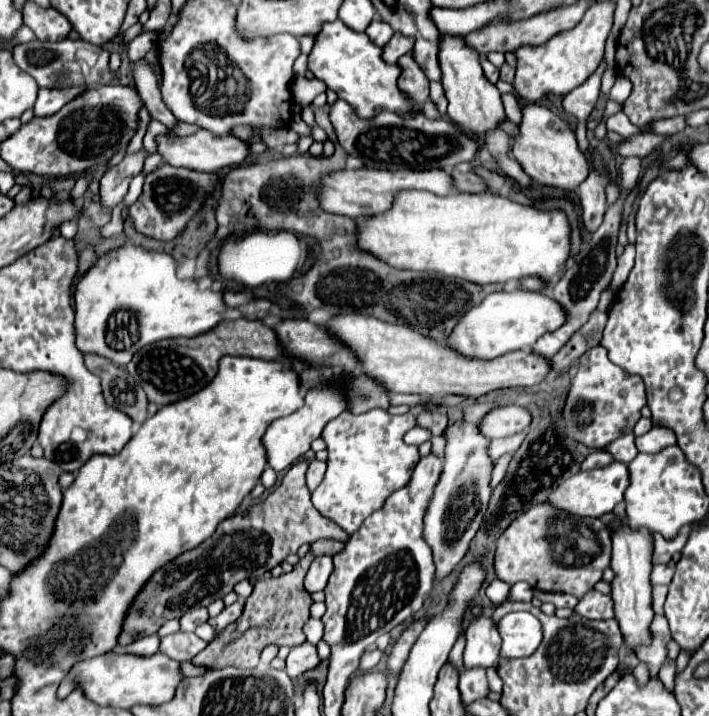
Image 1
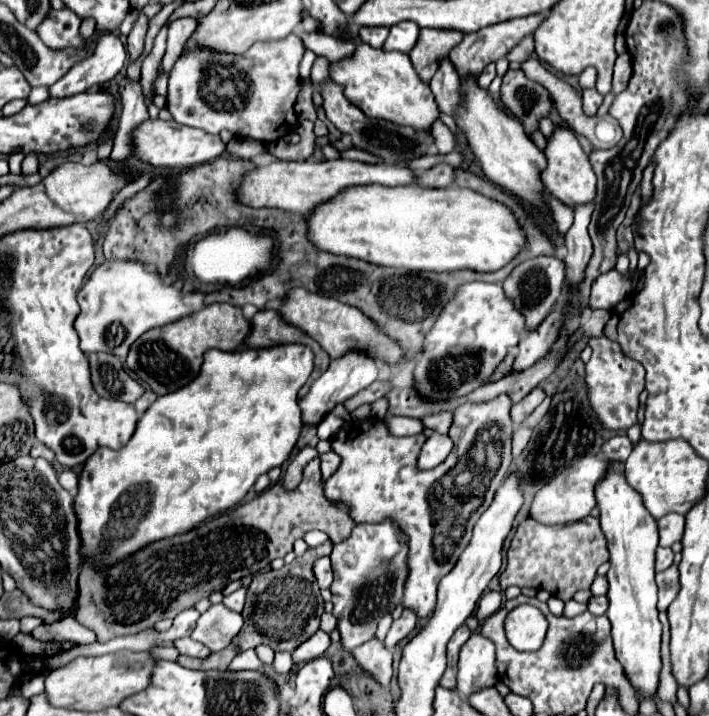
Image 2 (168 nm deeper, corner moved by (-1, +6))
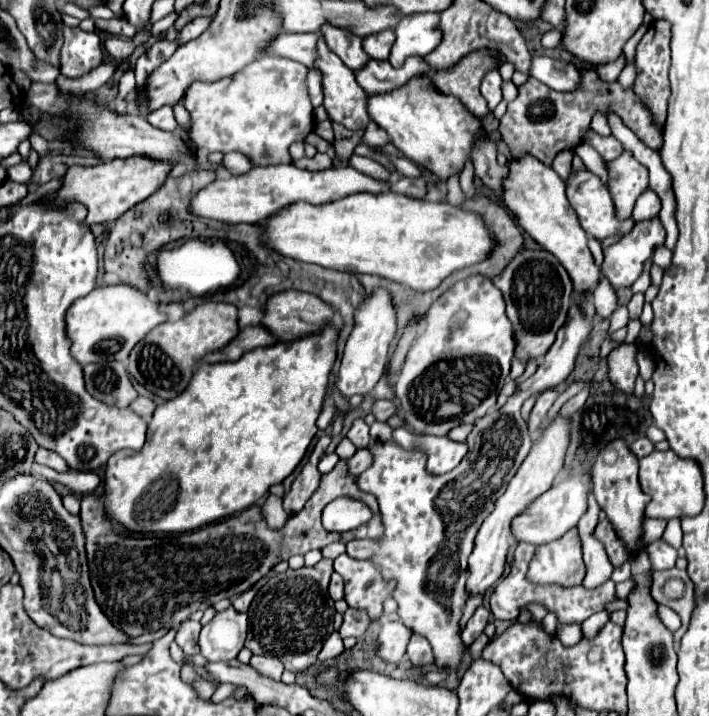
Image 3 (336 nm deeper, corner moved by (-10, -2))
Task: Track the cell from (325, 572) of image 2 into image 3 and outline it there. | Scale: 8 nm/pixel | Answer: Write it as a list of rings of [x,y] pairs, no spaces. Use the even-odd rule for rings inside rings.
[[[334,572],[332,580],[330,580],[330,598],[332,600],[344,598],[344,580],[342,580],[342,576],[338,576],[338,572]]]

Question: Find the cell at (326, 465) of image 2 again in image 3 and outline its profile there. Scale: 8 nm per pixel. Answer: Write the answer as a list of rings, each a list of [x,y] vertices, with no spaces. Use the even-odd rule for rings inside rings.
[[[362,448],[362,450],[356,450],[356,454],[346,462],[350,466],[350,476],[360,476],[372,464],[372,454],[368,452],[368,448]]]

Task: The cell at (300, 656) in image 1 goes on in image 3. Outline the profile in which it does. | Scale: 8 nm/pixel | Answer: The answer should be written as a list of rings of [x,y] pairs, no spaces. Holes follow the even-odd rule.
[[[332,632],[330,638],[324,642],[324,648],[320,650],[318,654],[318,662],[328,662],[328,660],[334,660],[336,656],[340,656],[344,652],[344,644],[342,644],[342,638],[338,636],[338,632]]]

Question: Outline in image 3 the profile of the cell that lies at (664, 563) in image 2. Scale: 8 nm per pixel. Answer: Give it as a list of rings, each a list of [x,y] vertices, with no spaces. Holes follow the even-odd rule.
[[[656,540],[656,542],[648,544],[646,552],[650,556],[652,570],[670,570],[670,568],[676,566],[676,558],[678,558],[676,550],[662,540]]]

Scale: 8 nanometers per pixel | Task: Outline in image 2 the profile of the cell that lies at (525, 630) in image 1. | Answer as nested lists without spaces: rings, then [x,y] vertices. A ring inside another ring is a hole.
[[[529,604],[517,606],[505,620],[505,634],[507,640],[517,648],[517,650],[527,650],[533,652],[537,650],[547,632],[547,620],[545,616]]]

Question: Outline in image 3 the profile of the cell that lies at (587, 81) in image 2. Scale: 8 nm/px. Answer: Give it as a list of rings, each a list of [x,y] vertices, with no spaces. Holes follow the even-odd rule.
[[[620,56],[616,62],[598,66],[596,72],[598,72],[598,78],[600,78],[602,82],[614,82],[614,80],[618,78],[618,74],[620,74],[622,68],[624,68],[624,56]]]

